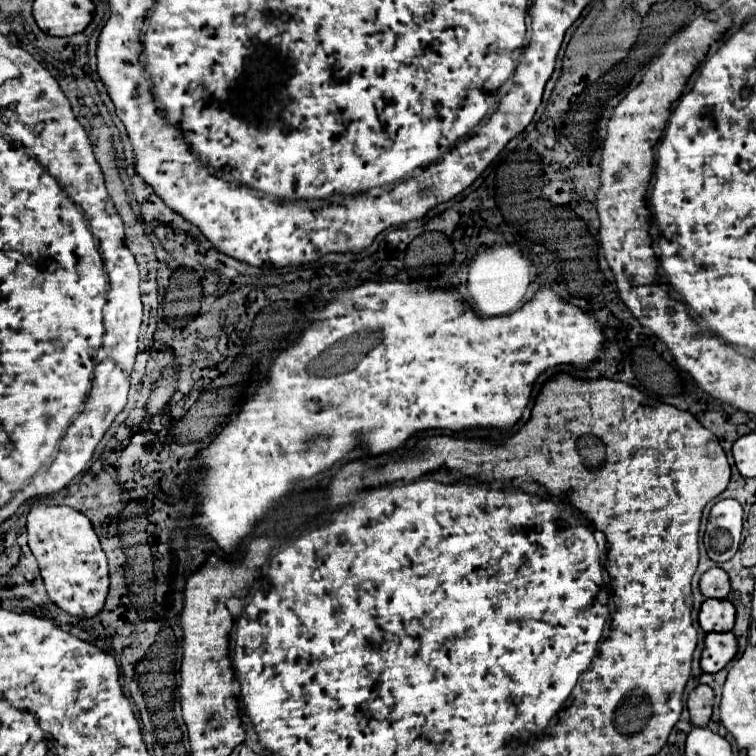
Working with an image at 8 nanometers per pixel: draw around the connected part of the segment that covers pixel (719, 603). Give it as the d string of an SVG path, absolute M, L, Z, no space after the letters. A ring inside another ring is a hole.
M706 599L700 609L700 627L710 631L732 631L736 609L728 599Z

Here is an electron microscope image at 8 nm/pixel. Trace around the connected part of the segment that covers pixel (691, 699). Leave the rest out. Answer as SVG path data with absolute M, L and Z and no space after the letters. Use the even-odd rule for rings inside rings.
M698 685L688 695L688 711L690 711L692 725L698 727L708 725L712 717L712 707L714 707L714 691L708 685Z

